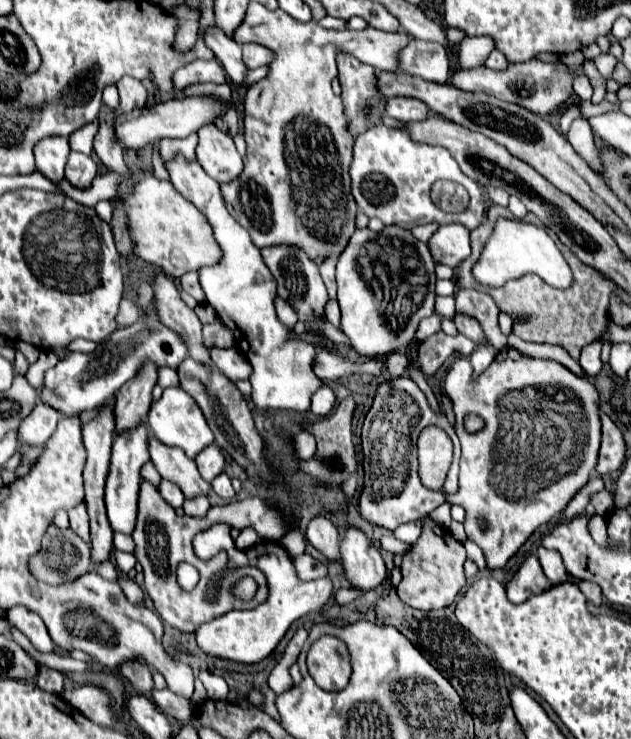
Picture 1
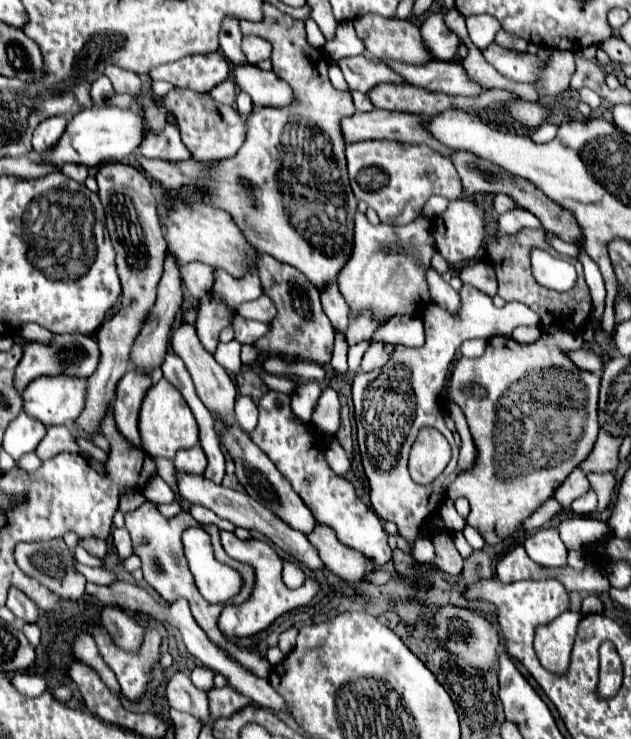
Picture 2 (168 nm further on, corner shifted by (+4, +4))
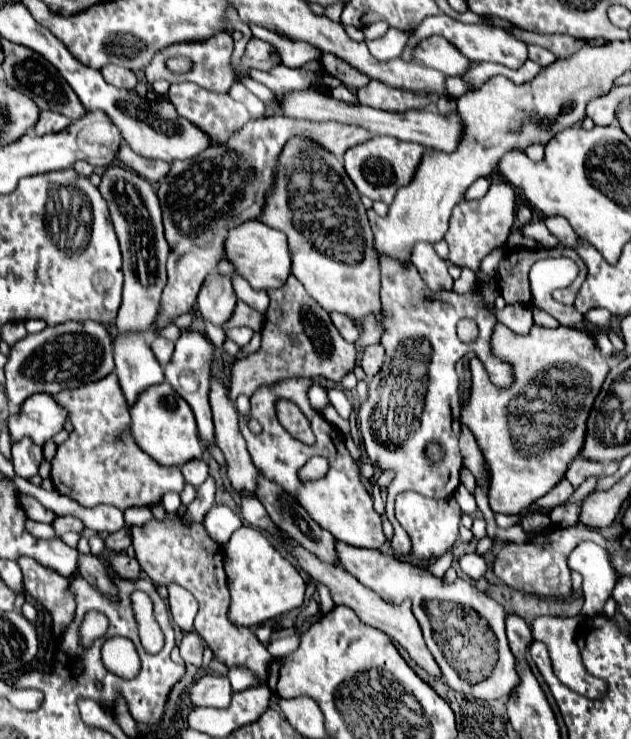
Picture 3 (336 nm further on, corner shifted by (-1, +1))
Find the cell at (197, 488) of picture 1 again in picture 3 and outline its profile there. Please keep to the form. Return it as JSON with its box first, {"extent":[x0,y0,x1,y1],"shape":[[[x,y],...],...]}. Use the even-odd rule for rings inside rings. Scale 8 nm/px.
{"extent":[278,529,440,675],"shape":[[[280,529],[278,533],[280,533],[280,539],[282,539],[280,545],[298,561],[298,565],[310,575],[310,579],[320,581],[320,583],[324,583],[324,585],[330,589],[332,601],[334,601],[336,605],[346,605],[346,607],[354,609],[356,615],[358,615],[366,625],[384,631],[392,641],[400,643],[420,667],[424,667],[424,669],[426,669],[428,673],[432,673],[432,675],[440,675],[440,669],[438,669],[434,657],[430,655],[430,651],[428,651],[428,647],[426,647],[426,643],[424,643],[424,637],[422,637],[420,625],[418,625],[418,621],[416,621],[416,617],[414,617],[414,613],[412,613],[412,603],[410,603],[410,601],[404,601],[404,603],[400,603],[400,605],[392,605],[392,603],[384,601],[382,597],[378,597],[378,593],[372,593],[372,589],[360,585],[360,581],[356,581],[356,577],[352,577],[352,575],[350,575],[348,571],[344,571],[342,567],[336,567],[334,563],[324,563],[318,555],[310,553],[308,549],[304,549],[296,539],[292,539],[292,537],[290,537],[288,533],[284,533],[282,529]]]}

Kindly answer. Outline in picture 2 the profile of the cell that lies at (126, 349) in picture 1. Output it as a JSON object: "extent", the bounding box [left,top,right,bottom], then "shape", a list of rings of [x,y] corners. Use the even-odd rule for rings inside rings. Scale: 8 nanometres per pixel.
{"extent":[23,376,87,428],"shape":[[[41,376],[33,380],[23,390],[23,412],[39,422],[43,422],[45,428],[51,426],[63,426],[71,424],[79,418],[85,406],[85,390],[87,380],[85,378],[71,378],[71,376]]]}

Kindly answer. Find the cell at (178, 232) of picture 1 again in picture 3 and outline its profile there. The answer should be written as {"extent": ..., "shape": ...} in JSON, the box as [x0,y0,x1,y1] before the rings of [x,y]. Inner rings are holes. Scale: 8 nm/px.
{"extent":[224,221,290,289],"shape":[[[244,221],[228,231],[224,243],[224,259],[230,261],[254,289],[274,289],[284,285],[290,275],[290,253],[282,231],[272,229],[260,221]]]}

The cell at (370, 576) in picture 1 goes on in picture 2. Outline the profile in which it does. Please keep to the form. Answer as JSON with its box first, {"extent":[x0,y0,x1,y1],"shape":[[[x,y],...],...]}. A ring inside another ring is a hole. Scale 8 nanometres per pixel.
{"extent":[249,390,391,566],"shape":[[[269,390],[257,402],[259,424],[249,434],[251,440],[269,456],[277,470],[291,482],[293,490],[313,512],[319,524],[327,524],[335,530],[337,538],[353,548],[373,558],[377,566],[385,566],[391,560],[391,548],[387,544],[387,532],[381,526],[379,516],[355,494],[355,488],[349,480],[335,474],[325,460],[323,438],[311,424],[299,422],[291,410],[291,398],[281,392]]]}

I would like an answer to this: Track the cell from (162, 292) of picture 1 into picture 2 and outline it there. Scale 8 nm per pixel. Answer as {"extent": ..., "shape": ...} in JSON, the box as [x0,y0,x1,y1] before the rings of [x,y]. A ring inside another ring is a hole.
{"extent":[171,324,237,426],"shape":[[[183,324],[179,326],[177,330],[173,330],[171,334],[171,346],[173,346],[173,352],[185,362],[193,382],[195,382],[195,388],[197,388],[197,396],[201,398],[201,402],[207,406],[207,410],[211,410],[213,418],[217,422],[221,422],[223,426],[233,426],[235,424],[235,412],[233,412],[233,404],[235,404],[235,396],[237,396],[237,388],[231,380],[231,376],[225,372],[223,366],[217,364],[217,360],[213,358],[213,354],[209,354],[203,344],[199,342],[197,338],[197,332],[195,332],[195,326],[189,326],[189,324]]]}

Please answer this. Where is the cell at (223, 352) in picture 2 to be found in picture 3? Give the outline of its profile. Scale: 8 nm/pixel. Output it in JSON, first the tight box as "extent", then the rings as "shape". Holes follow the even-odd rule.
{"extent":[206,323,226,349],"shape":[[[206,323],[206,335],[208,335],[210,343],[212,343],[216,349],[224,349],[224,341],[226,341],[224,329],[220,329],[220,327],[214,327],[214,325]]]}

